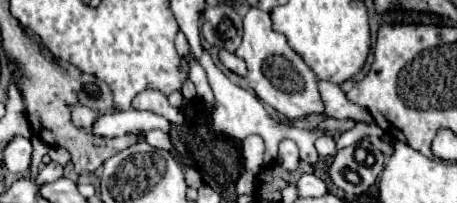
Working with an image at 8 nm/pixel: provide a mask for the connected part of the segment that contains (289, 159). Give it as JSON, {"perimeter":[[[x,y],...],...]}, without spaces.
{"perimeter":[[[282,139],[280,145],[278,145],[278,161],[280,165],[284,165],[284,169],[292,171],[298,167],[298,147],[294,141],[290,139]]]}

